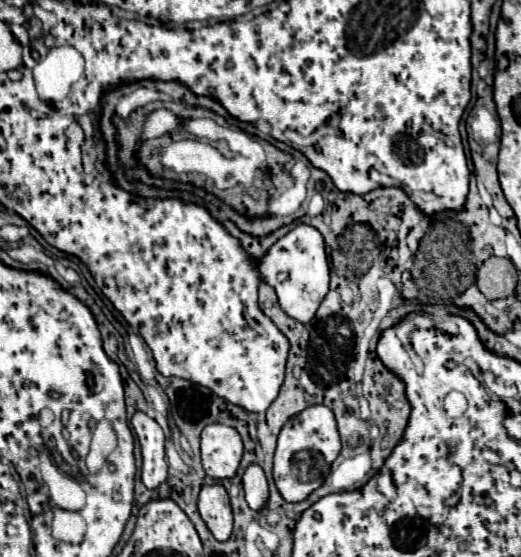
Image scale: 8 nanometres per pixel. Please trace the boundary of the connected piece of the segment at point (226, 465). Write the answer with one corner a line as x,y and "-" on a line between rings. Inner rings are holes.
223,424
205,426
201,432
201,458
207,476
215,480
233,478
241,464
243,440

